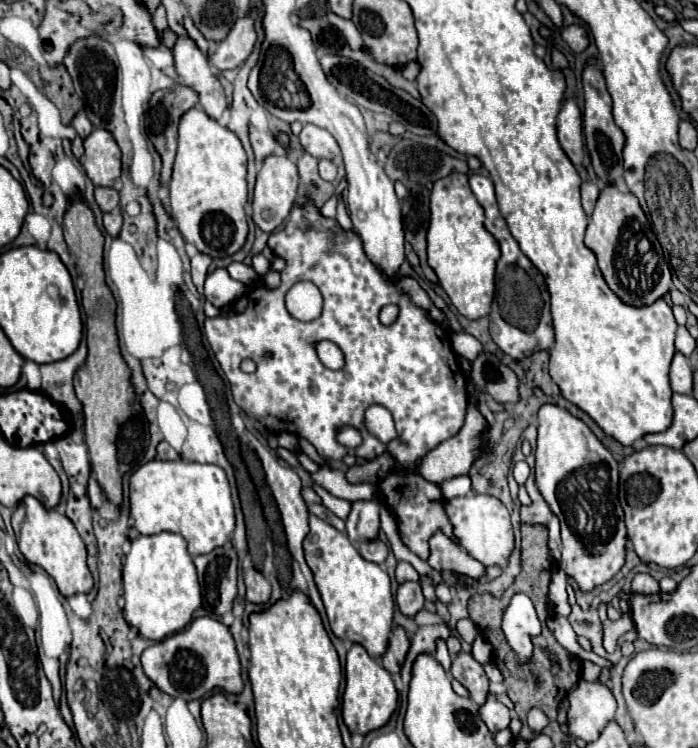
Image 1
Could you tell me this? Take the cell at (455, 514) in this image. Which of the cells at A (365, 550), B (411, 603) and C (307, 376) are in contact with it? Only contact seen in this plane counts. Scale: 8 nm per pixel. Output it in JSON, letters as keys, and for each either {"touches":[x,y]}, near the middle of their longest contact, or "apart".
{"A":"apart","B":"apart","C":{"touches":[450,522]}}

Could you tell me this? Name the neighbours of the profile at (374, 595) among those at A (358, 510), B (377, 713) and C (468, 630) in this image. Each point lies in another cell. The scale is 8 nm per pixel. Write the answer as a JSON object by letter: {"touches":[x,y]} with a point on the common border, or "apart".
{"A":{"touches":[348,538]},"B":{"touches":[365,650]},"C":"apart"}

